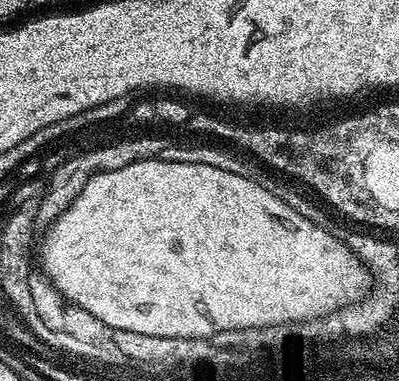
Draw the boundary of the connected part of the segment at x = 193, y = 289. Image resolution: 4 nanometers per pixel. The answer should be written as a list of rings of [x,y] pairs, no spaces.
[[[152,158],[149,160],[138,160],[129,166],[121,166],[121,170],[109,170],[97,174],[90,182],[87,183],[81,190],[81,194],[75,196],[75,200],[66,210],[55,220],[53,224],[46,225],[43,236],[43,245],[37,248],[37,260],[43,263],[43,268],[46,279],[51,285],[61,294],[78,298],[79,304],[84,304],[89,312],[103,315],[103,320],[119,320],[119,326],[125,328],[151,328],[153,320],[157,318],[169,318],[171,326],[175,328],[175,336],[199,336],[199,328],[236,328],[241,322],[254,322],[258,324],[261,330],[267,330],[270,324],[287,324],[290,320],[301,320],[308,322],[314,315],[314,312],[322,312],[326,308],[339,309],[341,306],[351,303],[351,296],[361,294],[368,291],[372,284],[371,277],[360,257],[349,247],[346,248],[339,240],[334,240],[328,229],[317,226],[313,222],[309,222],[309,218],[305,218],[301,214],[297,214],[297,210],[293,210],[293,206],[289,206],[285,202],[281,202],[281,198],[276,196],[268,196],[265,186],[261,186],[256,180],[251,180],[247,176],[241,174],[229,174],[229,170],[217,170],[217,166],[201,166],[200,164],[190,164],[189,162],[169,162],[168,160],[160,160]]]

